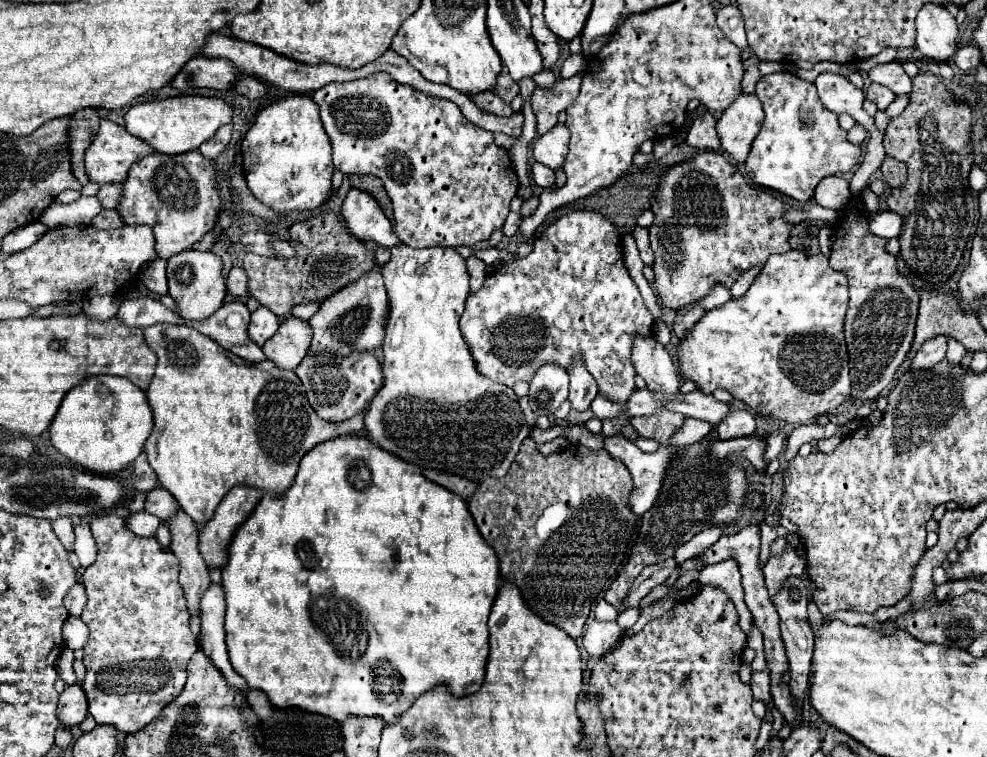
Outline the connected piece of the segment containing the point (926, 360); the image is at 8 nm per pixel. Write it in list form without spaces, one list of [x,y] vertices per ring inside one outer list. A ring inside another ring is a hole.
[[[933,337],[923,343],[923,347],[917,351],[917,355],[911,361],[909,371],[921,371],[921,369],[931,369],[939,361],[945,359],[947,351],[947,337]]]

